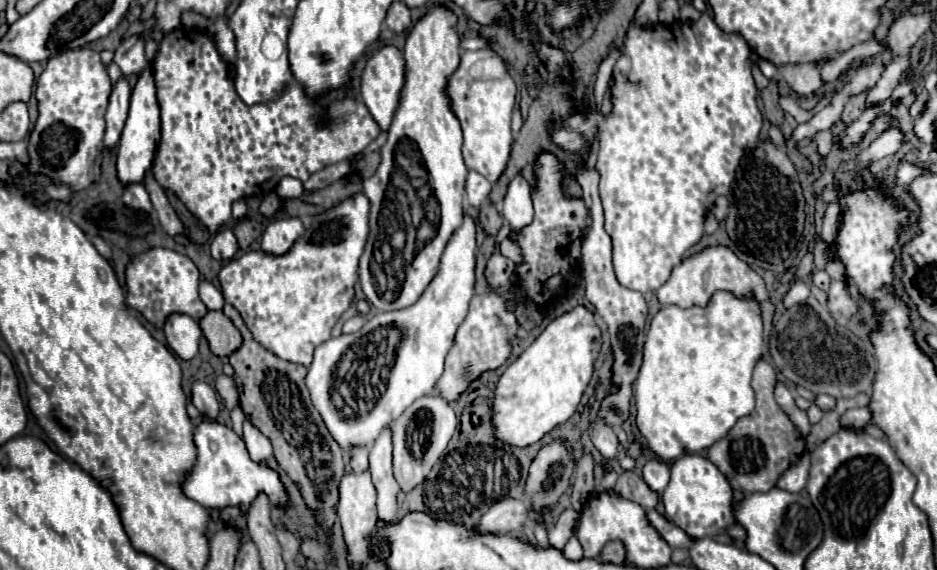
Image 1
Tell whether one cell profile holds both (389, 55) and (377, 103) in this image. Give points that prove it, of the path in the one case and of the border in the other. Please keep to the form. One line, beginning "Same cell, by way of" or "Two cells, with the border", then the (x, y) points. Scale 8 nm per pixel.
Same cell, by way of (399, 77), (388, 97)

